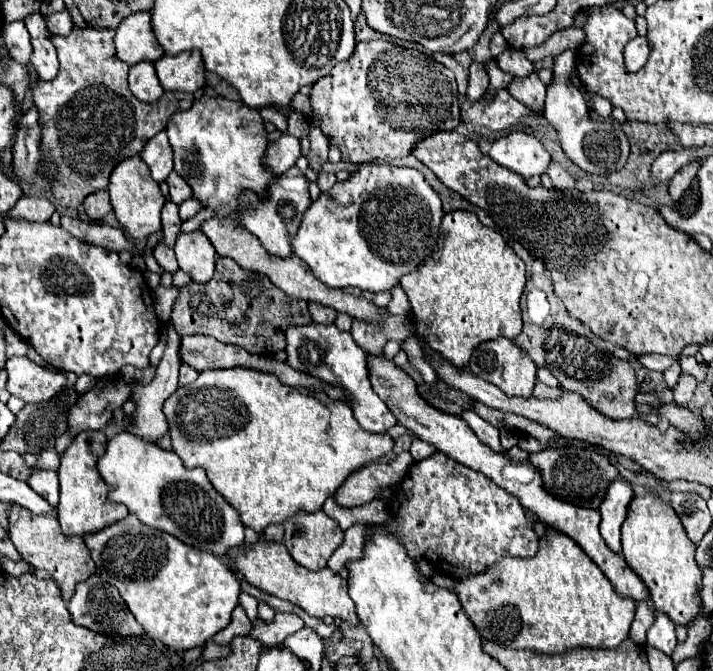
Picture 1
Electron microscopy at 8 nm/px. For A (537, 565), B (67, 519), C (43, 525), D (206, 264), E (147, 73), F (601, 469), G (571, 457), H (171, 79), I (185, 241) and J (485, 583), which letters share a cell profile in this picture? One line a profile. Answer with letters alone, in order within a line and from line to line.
A J
B
C
D I
E
F G
H

